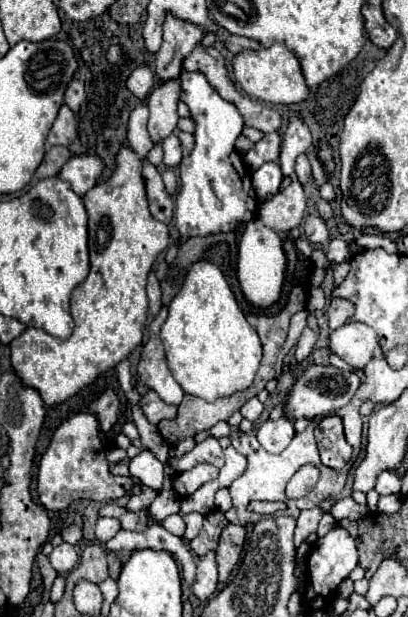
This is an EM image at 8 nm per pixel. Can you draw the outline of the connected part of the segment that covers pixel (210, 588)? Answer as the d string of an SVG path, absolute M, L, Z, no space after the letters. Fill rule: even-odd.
M207 553L205 557L199 559L197 563L197 575L195 583L191 585L191 591L203 601L209 599L217 589L217 563L215 563L215 553Z

